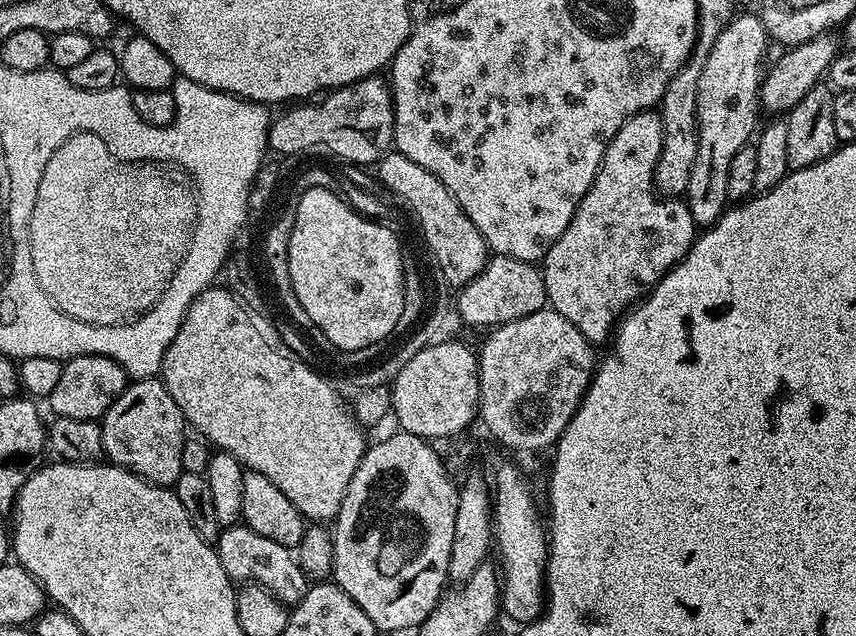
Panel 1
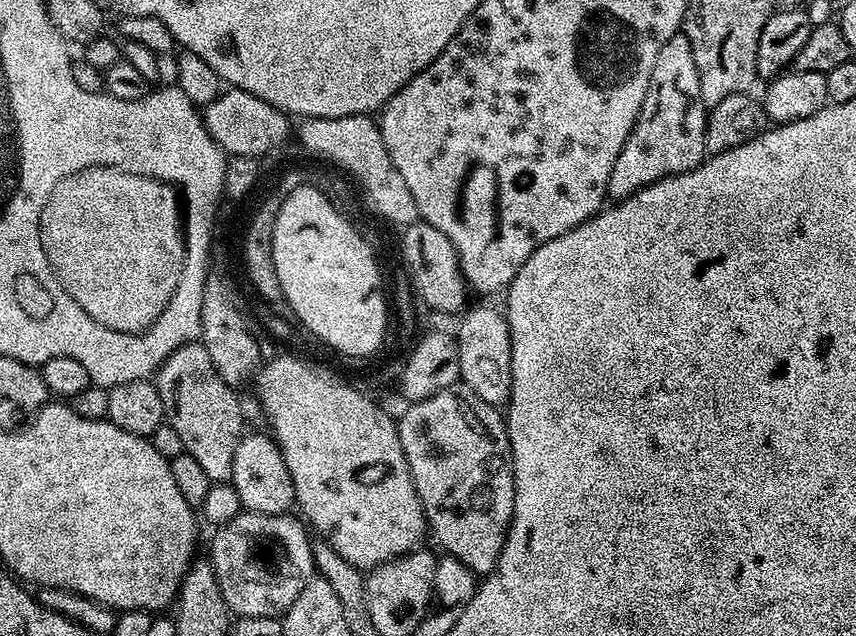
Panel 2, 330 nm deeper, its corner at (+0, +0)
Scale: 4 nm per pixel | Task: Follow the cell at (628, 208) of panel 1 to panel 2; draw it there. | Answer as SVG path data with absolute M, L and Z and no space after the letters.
M674 35L658 50L642 110L630 130L630 138L626 138L626 146L622 146L622 154L618 154L618 162L614 162L614 170L610 170L608 196L613 201L624 200L662 178L698 167L706 156L705 119L706 109L700 97L698 66L694 66L690 38Z

